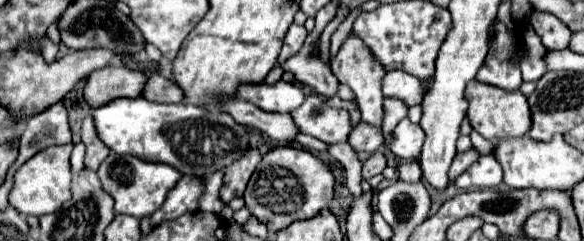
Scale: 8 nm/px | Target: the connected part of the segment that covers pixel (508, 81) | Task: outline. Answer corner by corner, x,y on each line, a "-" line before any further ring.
501,20
495,22
495,38
491,42
491,50
479,68
477,80
499,86
503,90
519,90
521,86
521,70
515,58
519,46
519,34
511,32

